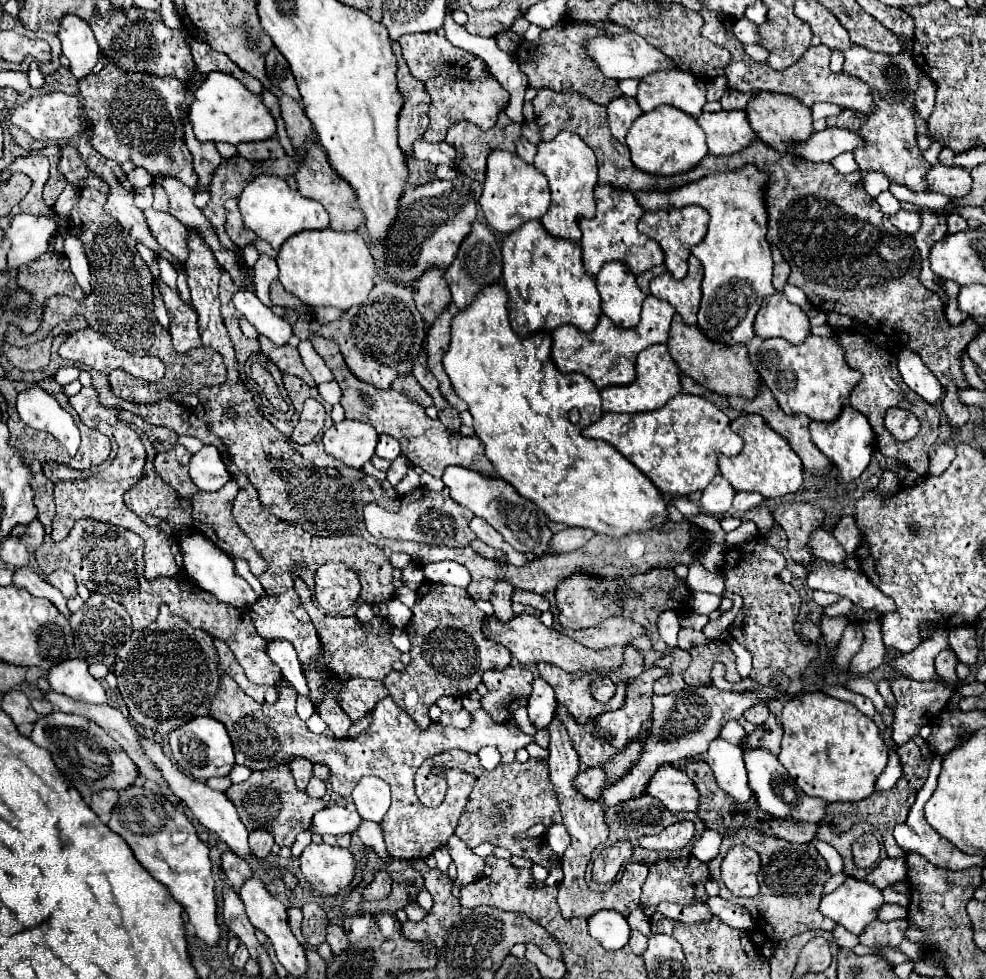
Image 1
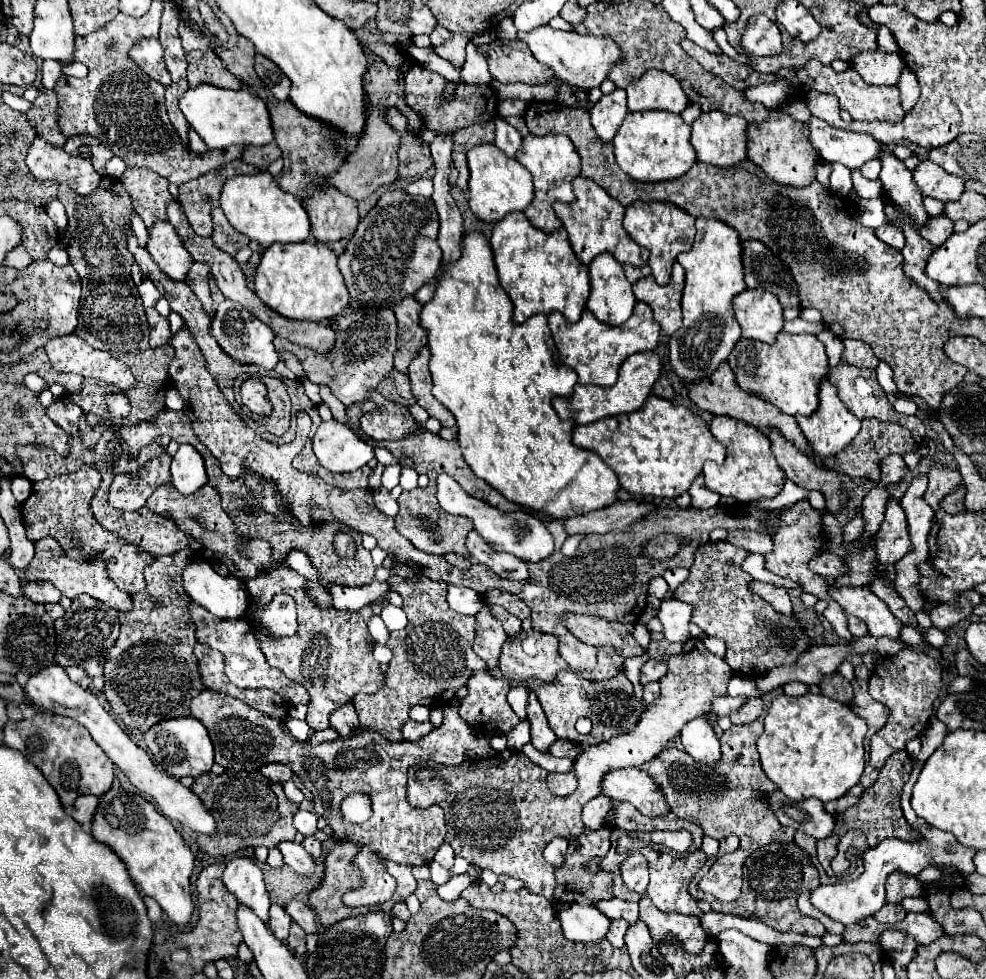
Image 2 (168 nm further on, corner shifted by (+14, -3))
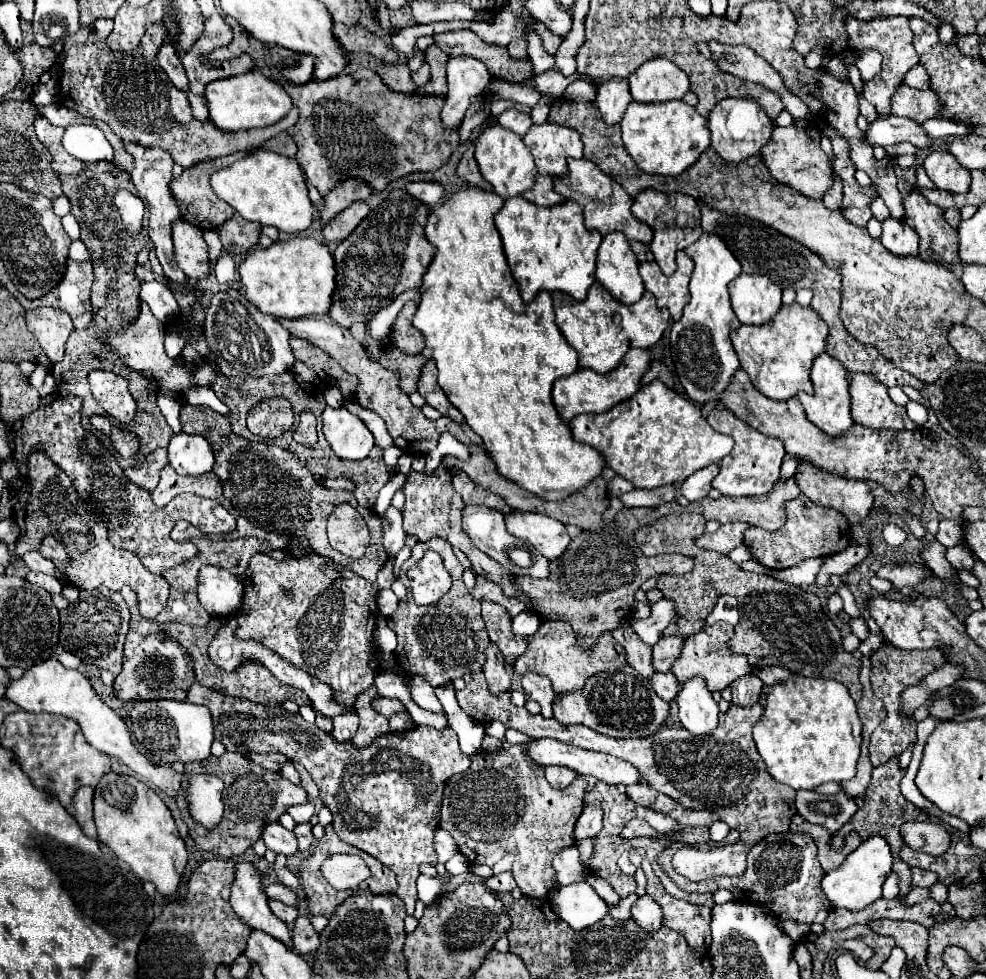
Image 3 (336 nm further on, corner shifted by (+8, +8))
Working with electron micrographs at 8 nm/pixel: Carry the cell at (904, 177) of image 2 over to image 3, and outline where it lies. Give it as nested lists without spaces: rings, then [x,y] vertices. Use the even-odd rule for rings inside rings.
[[[913,188],[909,192],[909,196],[905,198],[905,218],[903,220],[907,226],[911,226],[919,234],[919,258],[935,262],[935,264],[949,264],[949,266],[961,264],[961,260],[957,256],[957,250],[959,250],[957,230],[953,230],[949,224],[945,224],[941,208],[935,208],[933,204],[929,204]]]

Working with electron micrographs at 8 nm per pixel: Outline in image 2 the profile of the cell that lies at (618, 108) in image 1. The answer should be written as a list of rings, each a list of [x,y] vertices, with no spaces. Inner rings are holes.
[[[615,89],[611,95],[603,95],[591,107],[591,125],[595,127],[599,139],[611,143],[621,121],[627,117],[627,95],[625,89]]]

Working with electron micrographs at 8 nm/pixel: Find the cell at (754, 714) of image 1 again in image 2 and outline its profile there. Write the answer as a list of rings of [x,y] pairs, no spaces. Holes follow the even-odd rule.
[[[749,699],[743,707],[733,711],[729,715],[729,719],[735,725],[745,725],[745,723],[751,723],[751,721],[759,719],[761,713],[763,713],[763,699]]]

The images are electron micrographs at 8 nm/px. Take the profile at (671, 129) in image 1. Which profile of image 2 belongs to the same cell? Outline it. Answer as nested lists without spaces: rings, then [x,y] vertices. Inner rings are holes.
[[[641,111],[629,113],[621,123],[613,145],[615,159],[621,171],[625,171],[635,181],[669,181],[685,175],[695,163],[695,149],[689,143],[691,127],[669,111]]]

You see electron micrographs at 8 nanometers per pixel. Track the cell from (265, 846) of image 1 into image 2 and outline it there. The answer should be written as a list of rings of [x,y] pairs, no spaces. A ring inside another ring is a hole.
[[[235,857],[227,863],[223,883],[239,903],[251,907],[265,923],[269,919],[269,893],[263,883],[263,871],[253,857]]]

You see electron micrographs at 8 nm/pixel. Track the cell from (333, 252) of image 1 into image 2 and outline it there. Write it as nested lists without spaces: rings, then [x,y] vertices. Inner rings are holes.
[[[273,243],[263,251],[255,275],[255,293],[273,311],[289,319],[323,321],[349,305],[349,289],[337,267],[337,255],[325,243]]]

